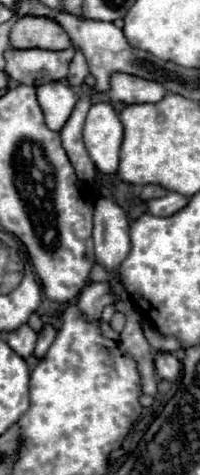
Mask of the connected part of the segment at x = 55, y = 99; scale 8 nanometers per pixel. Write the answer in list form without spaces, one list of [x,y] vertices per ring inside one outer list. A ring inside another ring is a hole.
[[[55,81],[55,83],[37,87],[37,99],[39,99],[39,105],[43,109],[47,127],[51,131],[61,131],[65,121],[69,119],[69,113],[75,107],[75,99],[73,99],[71,89],[65,87],[65,83],[59,83],[59,81]],[[55,83],[63,85],[63,87],[55,91],[55,87],[53,87]]]

